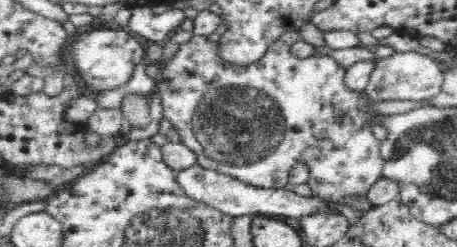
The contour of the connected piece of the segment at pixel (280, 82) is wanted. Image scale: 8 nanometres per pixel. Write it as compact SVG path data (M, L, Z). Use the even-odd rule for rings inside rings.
M193 35L188 43L179 44L180 49L168 63L161 63L159 79L155 84L155 89L159 92L159 97L161 97L164 118L173 125L173 128L177 131L177 135L179 135L180 142L196 155L196 164L203 168L215 170L221 174L231 175L233 179L255 186L255 188L281 189L288 183L289 173L293 167L299 163L303 163L307 165L310 171L308 184L313 190L315 197L320 197L325 201L333 201L333 203L341 203L341 205L345 206L351 206L354 202L354 197L367 199L369 190L382 178L383 166L385 164L380 154L382 143L373 133L373 126L376 124L374 119L379 118L380 115L367 113L363 109L367 104L371 104L372 102L367 94L365 94L365 91L351 91L345 85L347 68L339 65L339 62L330 55L316 56L313 54L307 58L297 58L290 51L290 46L281 39L275 40L269 46L269 50L265 52L265 56L259 62L243 64L243 66L225 62L218 55L217 45L218 42L210 41L206 36Z

